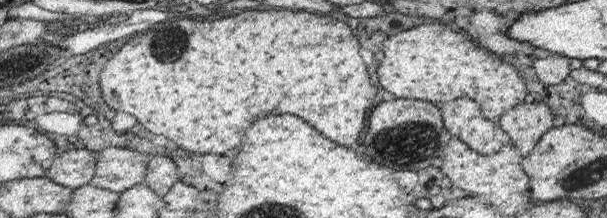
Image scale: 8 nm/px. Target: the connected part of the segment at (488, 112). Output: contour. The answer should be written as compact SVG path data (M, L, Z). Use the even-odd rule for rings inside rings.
M424 24L384 40L384 60L376 68L380 86L396 98L416 98L448 102L468 96L480 104L482 117L498 122L500 116L520 104L527 94L526 84L517 68L498 60L494 53L478 48L462 34L446 26Z

